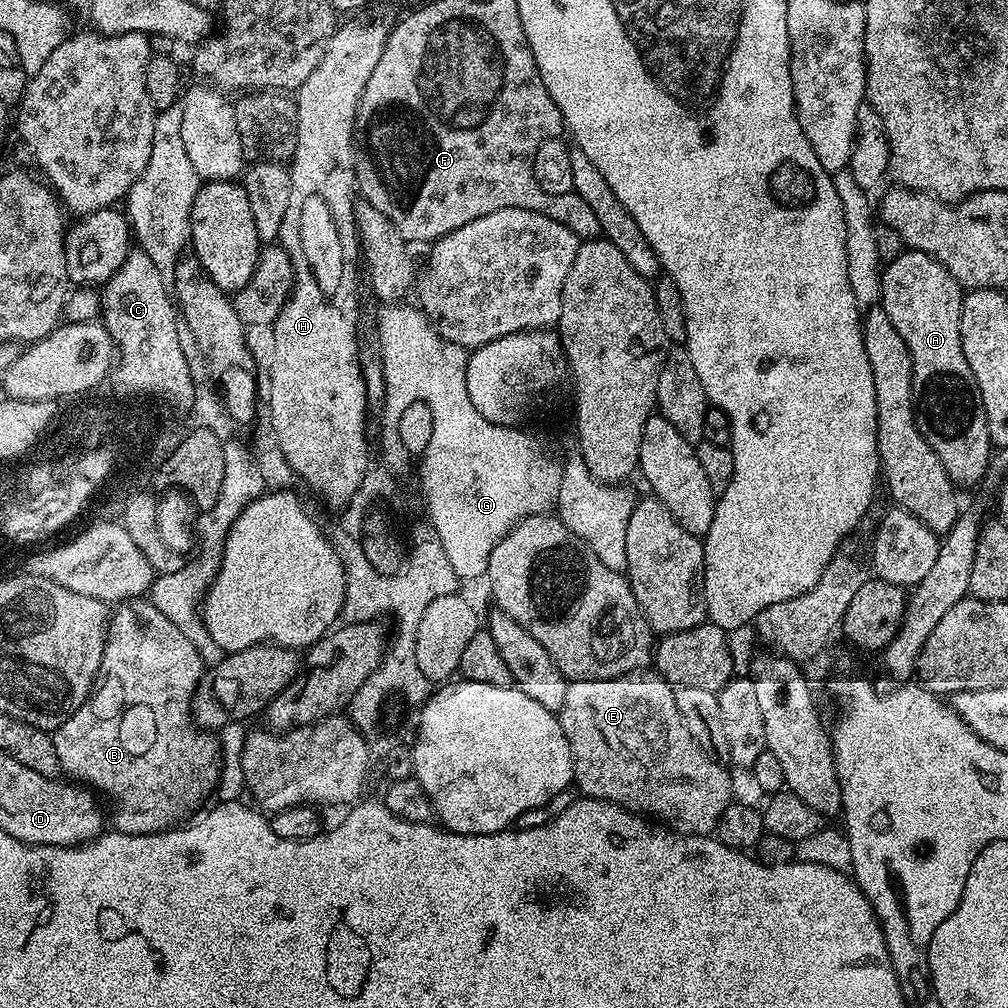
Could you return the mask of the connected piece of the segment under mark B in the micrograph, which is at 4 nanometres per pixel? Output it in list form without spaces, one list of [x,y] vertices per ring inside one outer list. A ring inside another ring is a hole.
[[[137,598],[135,600],[125,600],[115,605],[108,622],[108,637],[104,640],[104,653],[102,654],[100,670],[103,680],[105,679],[104,685],[102,685],[102,680],[99,687],[91,693],[90,698],[85,700],[84,705],[73,712],[71,716],[61,719],[59,728],[51,733],[56,753],[60,759],[61,769],[65,773],[69,772],[73,776],[71,777],[73,781],[79,782],[92,790],[97,788],[98,791],[105,792],[112,799],[110,820],[111,823],[112,820],[116,823],[113,824],[115,831],[123,832],[125,836],[146,836],[175,828],[193,815],[191,812],[215,790],[216,783],[220,780],[220,748],[216,745],[215,738],[212,737],[215,735],[197,728],[195,723],[190,722],[192,696],[200,685],[200,678],[206,671],[206,665],[200,659],[194,642],[190,642],[190,638],[186,638],[186,634],[182,634],[182,630],[178,630],[178,626],[174,626],[174,622],[170,622],[170,618],[166,618],[166,614],[162,614],[162,610],[158,610],[158,606],[154,606],[151,599]],[[116,696],[122,703],[128,704],[128,709],[124,713],[116,712]]]

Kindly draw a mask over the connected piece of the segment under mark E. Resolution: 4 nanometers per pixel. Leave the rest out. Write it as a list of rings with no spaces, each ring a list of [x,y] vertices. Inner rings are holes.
[[[632,674],[614,680],[573,680],[569,683],[566,690],[566,702],[562,702],[558,719],[562,730],[566,734],[566,742],[570,746],[575,787],[585,797],[593,800],[606,800],[609,804],[617,804],[619,808],[629,812],[643,814],[648,818],[655,818],[678,832],[685,834],[715,833],[717,822],[719,822],[722,814],[734,800],[734,796],[732,796],[732,780],[728,777],[727,772],[729,769],[725,765],[711,760],[698,746],[698,742],[694,742],[690,730],[686,730],[686,722],[682,722],[682,714],[678,714],[678,702],[676,701],[673,685],[669,684],[667,680],[663,680],[658,674],[651,674],[652,676],[644,675],[648,674]]]

